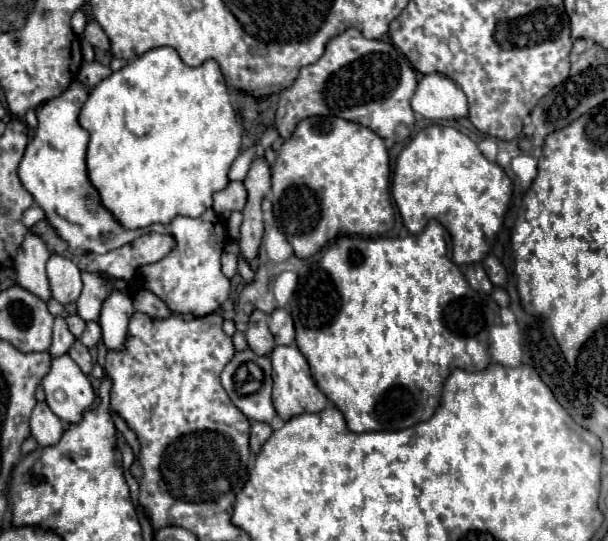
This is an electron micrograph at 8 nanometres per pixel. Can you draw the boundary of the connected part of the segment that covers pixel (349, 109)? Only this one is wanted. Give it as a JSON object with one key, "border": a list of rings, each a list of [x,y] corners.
{"border":[[[356,29],[328,41],[324,55],[300,69],[294,85],[280,93],[276,109],[276,129],[288,139],[294,127],[312,115],[336,115],[372,129],[386,141],[406,141],[414,129],[410,99],[416,91],[416,75],[400,49],[386,41],[362,37]]]}

